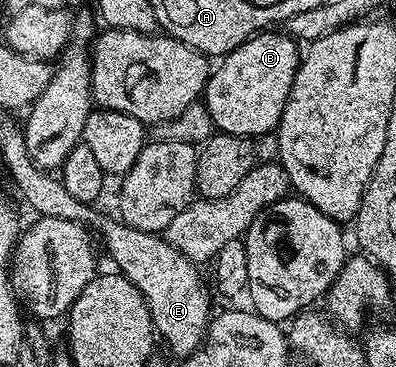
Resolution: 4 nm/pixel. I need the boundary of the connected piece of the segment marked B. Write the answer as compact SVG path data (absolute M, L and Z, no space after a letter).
M260 32L248 38L235 50L222 55L220 62L223 63L210 71L205 87L205 105L211 125L218 133L254 140L278 127L293 88L301 50L290 34L271 33L275 32Z

